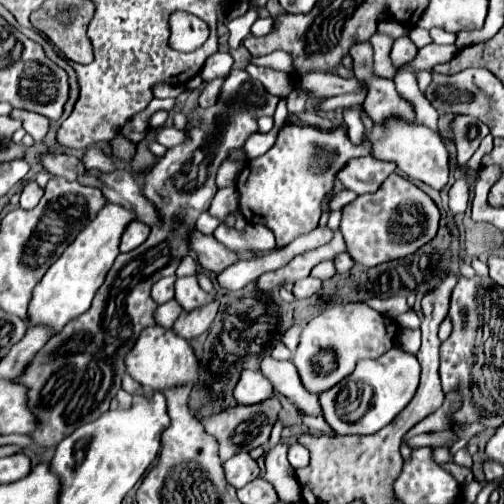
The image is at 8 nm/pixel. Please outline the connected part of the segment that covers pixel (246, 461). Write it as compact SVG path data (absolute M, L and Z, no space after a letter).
M240 453L224 463L224 473L226 473L226 481L232 487L240 489L246 483L254 481L256 477L260 477L260 467L248 453Z

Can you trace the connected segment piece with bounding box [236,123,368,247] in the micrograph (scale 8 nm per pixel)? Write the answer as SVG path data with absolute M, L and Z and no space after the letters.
M304 123L286 125L268 153L244 165L236 183L240 213L250 225L266 225L276 235L276 247L284 247L318 225L322 201L332 193L342 165L366 153L368 145L352 145L342 129L324 131Z

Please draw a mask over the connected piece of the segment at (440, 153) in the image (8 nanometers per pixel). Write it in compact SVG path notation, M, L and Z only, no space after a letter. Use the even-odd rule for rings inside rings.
M388 117L382 123L374 123L372 131L364 137L372 145L372 157L380 161L394 161L398 169L410 179L422 181L440 191L448 183L448 151L440 135L422 123L406 121L402 117Z

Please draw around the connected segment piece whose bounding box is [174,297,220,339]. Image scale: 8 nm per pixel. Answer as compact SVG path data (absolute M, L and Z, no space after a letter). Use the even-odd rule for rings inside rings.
M214 297L210 303L194 309L194 311L182 311L174 323L174 331L184 339L194 339L194 337L202 335L210 327L212 319L216 317L218 305L220 305L220 301Z

